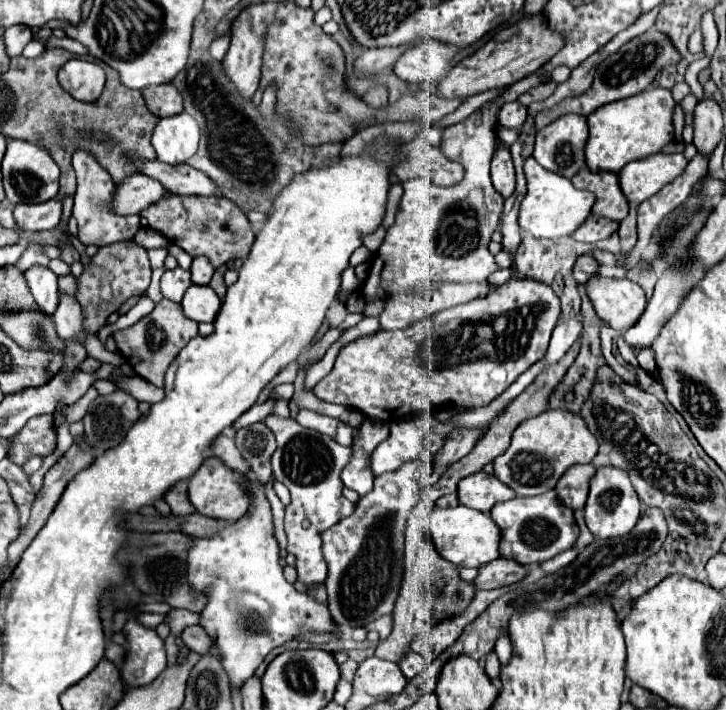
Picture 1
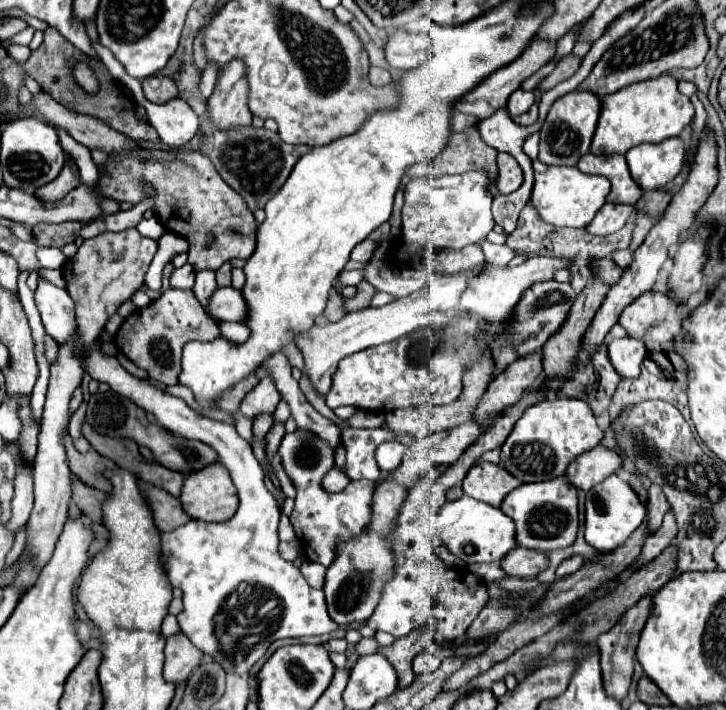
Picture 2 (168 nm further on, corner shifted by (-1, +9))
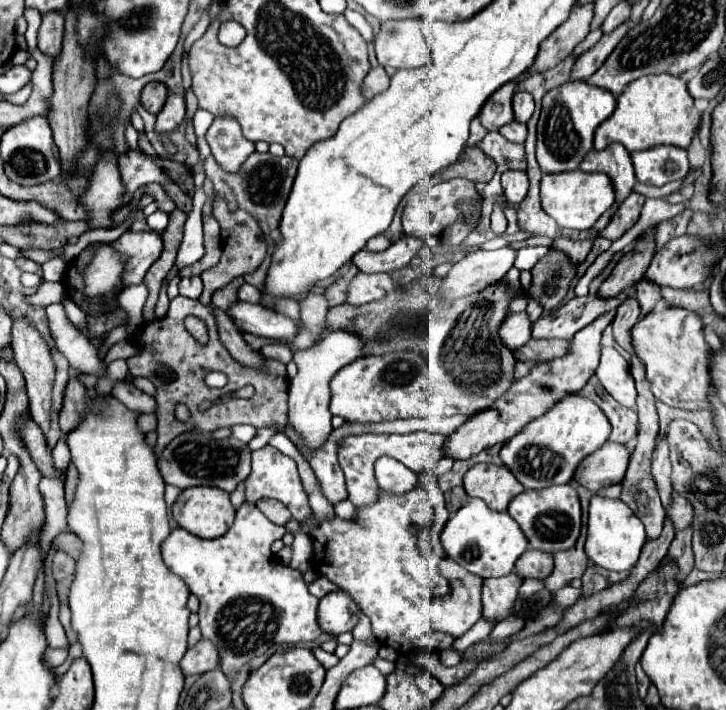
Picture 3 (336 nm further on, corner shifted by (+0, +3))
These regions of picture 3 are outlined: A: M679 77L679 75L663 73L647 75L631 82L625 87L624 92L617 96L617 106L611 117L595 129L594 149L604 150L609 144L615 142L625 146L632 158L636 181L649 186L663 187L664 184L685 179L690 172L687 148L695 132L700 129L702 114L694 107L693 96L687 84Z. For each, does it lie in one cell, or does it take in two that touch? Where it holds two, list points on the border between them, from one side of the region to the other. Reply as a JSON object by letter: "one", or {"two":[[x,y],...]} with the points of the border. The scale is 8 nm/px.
{"A":{"two":[[686,149],[676,145],[660,144],[630,153]]}}

